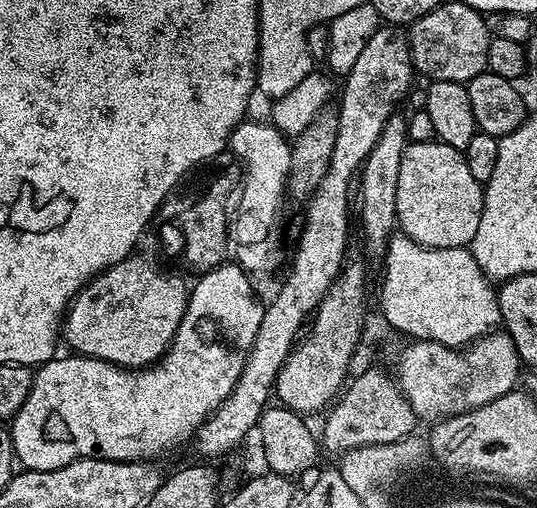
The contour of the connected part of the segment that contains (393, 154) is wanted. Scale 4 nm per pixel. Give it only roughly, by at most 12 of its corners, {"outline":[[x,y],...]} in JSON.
{"outline":[[404,115],[387,118],[359,169],[361,232],[384,253],[398,227],[396,186],[411,143]]}

